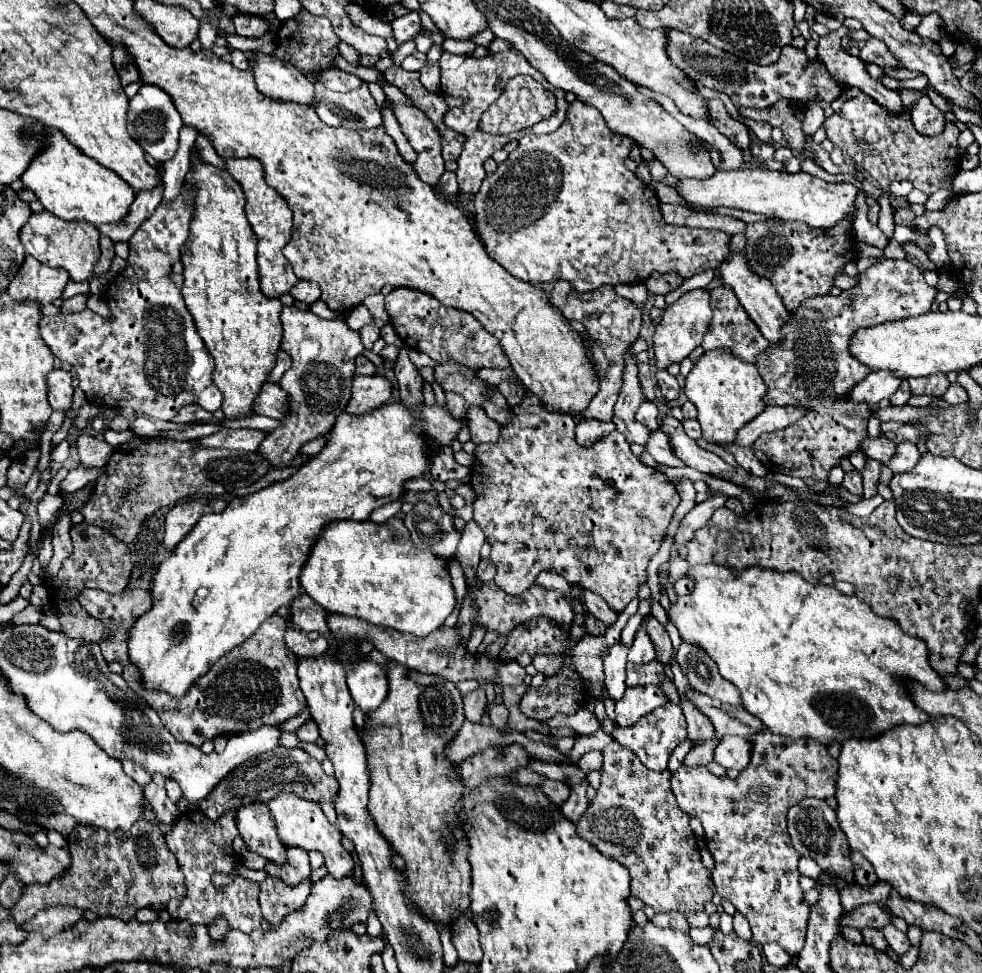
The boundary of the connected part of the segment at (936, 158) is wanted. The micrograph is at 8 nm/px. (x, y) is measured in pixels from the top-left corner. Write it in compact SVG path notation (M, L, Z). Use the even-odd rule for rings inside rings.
M859 93L853 99L847 99L843 107L827 117L823 121L823 127L827 131L827 137L841 147L855 165L869 173L881 189L889 187L891 181L911 181L919 191L931 195L937 189L953 189L951 181L959 171L959 147L957 137L959 129L953 123L947 123L945 131L941 135L919 135L913 125L909 113L903 113L899 117L891 117L885 109L881 109L871 97L865 93Z

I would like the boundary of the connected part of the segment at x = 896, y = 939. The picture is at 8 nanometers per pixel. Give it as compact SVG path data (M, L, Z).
M885 925L885 927L881 929L881 933L885 935L887 943L891 945L891 949L893 949L897 955L903 955L903 953L911 947L911 945L909 945L907 935L905 935L905 933L901 933L899 929L895 929L893 925Z

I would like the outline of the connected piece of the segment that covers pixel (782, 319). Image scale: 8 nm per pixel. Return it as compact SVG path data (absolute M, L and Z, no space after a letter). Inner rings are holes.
M743 251L727 255L727 261L723 261L719 271L721 271L721 279L735 291L739 303L747 311L749 319L759 327L763 337L767 337L767 341L771 341L771 343L781 343L783 341L781 329L789 321L789 311L785 309L785 305L783 305L781 297L777 295L775 287L767 279L755 277L755 273L751 273L751 269L747 269L747 263L743 261Z

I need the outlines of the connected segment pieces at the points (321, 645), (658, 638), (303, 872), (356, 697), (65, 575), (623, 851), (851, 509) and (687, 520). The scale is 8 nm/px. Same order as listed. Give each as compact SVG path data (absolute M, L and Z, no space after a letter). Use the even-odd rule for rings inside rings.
M287 619L287 631L285 631L285 643L287 647L297 655L297 657L307 657L307 655L323 655L327 651L327 641L323 637L311 641L305 633L297 633L293 629L291 619Z
M649 617L647 619L647 631L651 635L651 641L655 645L655 653L657 653L657 661L661 661L663 665L671 665L671 659L673 659L673 645L671 645L671 639L665 631L665 627L655 619L655 617Z
M287 847L287 865L269 865L267 863L265 865L265 873L271 875L271 877L281 879L289 887L309 879L311 867L309 867L307 851L295 849L295 847Z
M371 659L353 661L353 667L346 672L346 682L353 701L363 711L375 711L389 693L385 669Z
M73 525L71 527L71 539L75 545L75 551L71 557L65 559L59 575L55 577L53 585L49 585L51 597L55 595L55 605L59 607L59 619L63 625L63 633L69 637L85 639L85 641L101 641L107 635L107 629L103 629L103 623L99 619L93 619L77 601L77 593L83 589L101 589L101 591L111 591L119 593L127 587L133 563L131 563L131 553L123 541L119 541L109 529L97 527L97 525ZM83 533L89 537L83 539Z
M611 741L603 749L601 785L587 813L579 819L577 833L631 871L633 897L655 909L655 913L679 911L687 917L705 909L705 903L715 893L715 885L711 871L701 863L689 817L671 797L669 779L671 773L667 769L659 773L643 769L635 753Z
M875 495L875 497L871 497L871 499L863 499L863 501L859 501L859 503L847 503L847 505L845 505L845 511L851 513L851 515L857 515L857 517L867 517L867 515L871 515L881 503L883 503L883 497Z
M709 489L709 493L711 493L711 497L709 497L707 501L695 505L695 507L683 517L683 521L681 521L681 525L679 525L677 533L675 533L675 547L687 545L687 543L691 541L693 533L695 533L697 529L701 529L701 527L711 519L711 513L715 513L715 509L719 509L719 507L725 505L725 499L727 499L725 495L715 493L715 491L711 491L711 489Z

